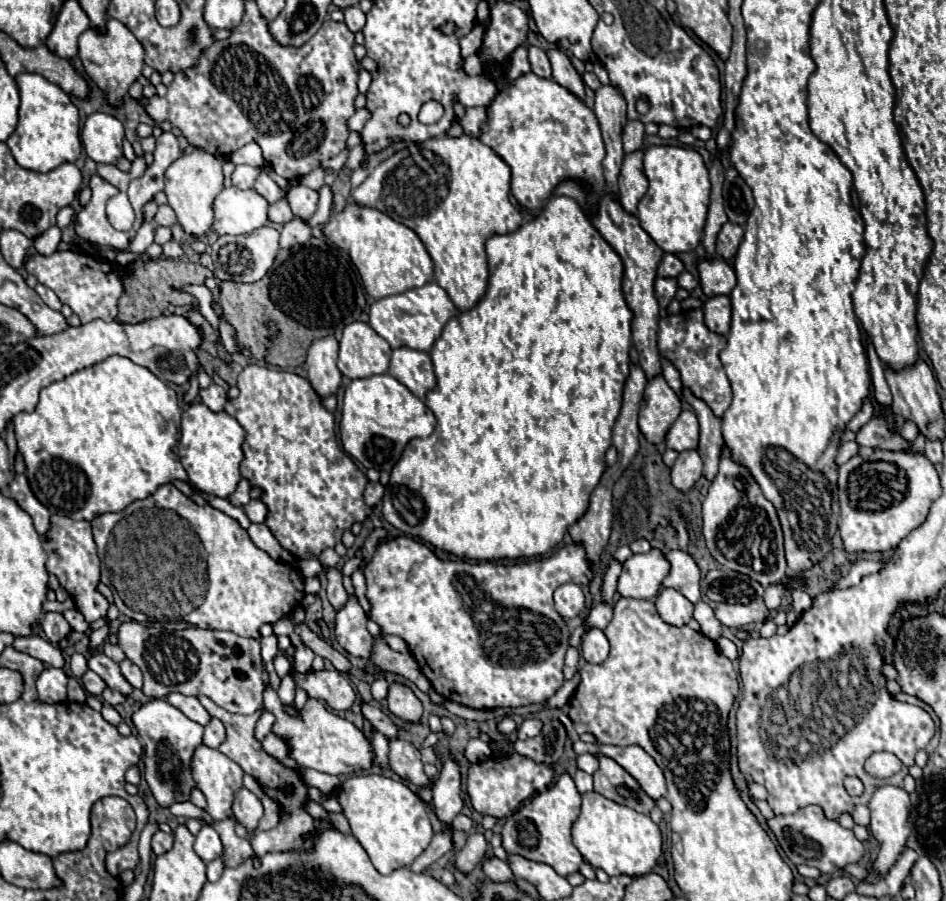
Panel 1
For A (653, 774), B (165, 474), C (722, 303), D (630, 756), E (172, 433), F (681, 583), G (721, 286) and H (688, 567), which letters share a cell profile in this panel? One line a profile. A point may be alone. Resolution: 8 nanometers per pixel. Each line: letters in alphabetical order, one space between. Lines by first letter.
A D
B E
C
F H
G

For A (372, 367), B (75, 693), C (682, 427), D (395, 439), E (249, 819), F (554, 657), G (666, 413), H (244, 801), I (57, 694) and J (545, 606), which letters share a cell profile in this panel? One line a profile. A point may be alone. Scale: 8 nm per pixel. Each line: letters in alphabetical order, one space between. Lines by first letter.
A
B
C
D
E H
F J
G
I

